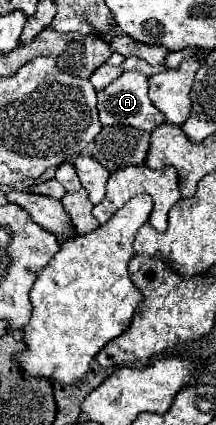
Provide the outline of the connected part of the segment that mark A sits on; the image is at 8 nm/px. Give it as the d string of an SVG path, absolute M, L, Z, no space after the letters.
M138 71L122 73L106 89L98 91L98 113L100 113L100 123L104 127L122 123L122 125L130 125L130 127L136 127L142 131L152 131L156 125L160 125L164 121L162 113L148 99L148 77Z

